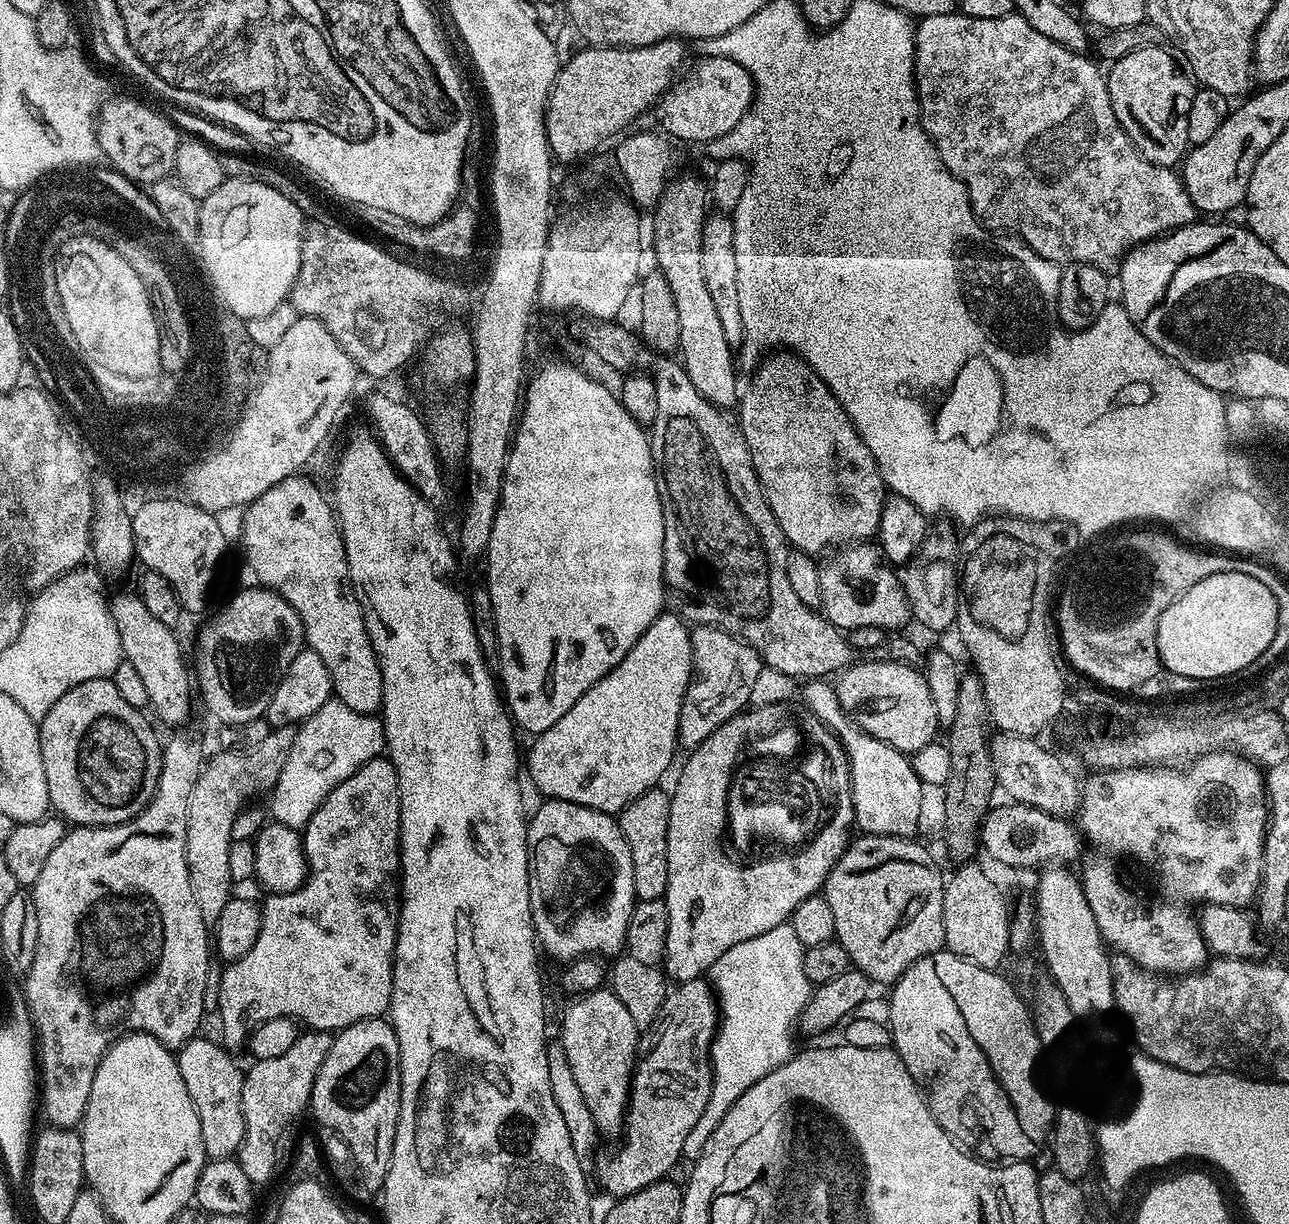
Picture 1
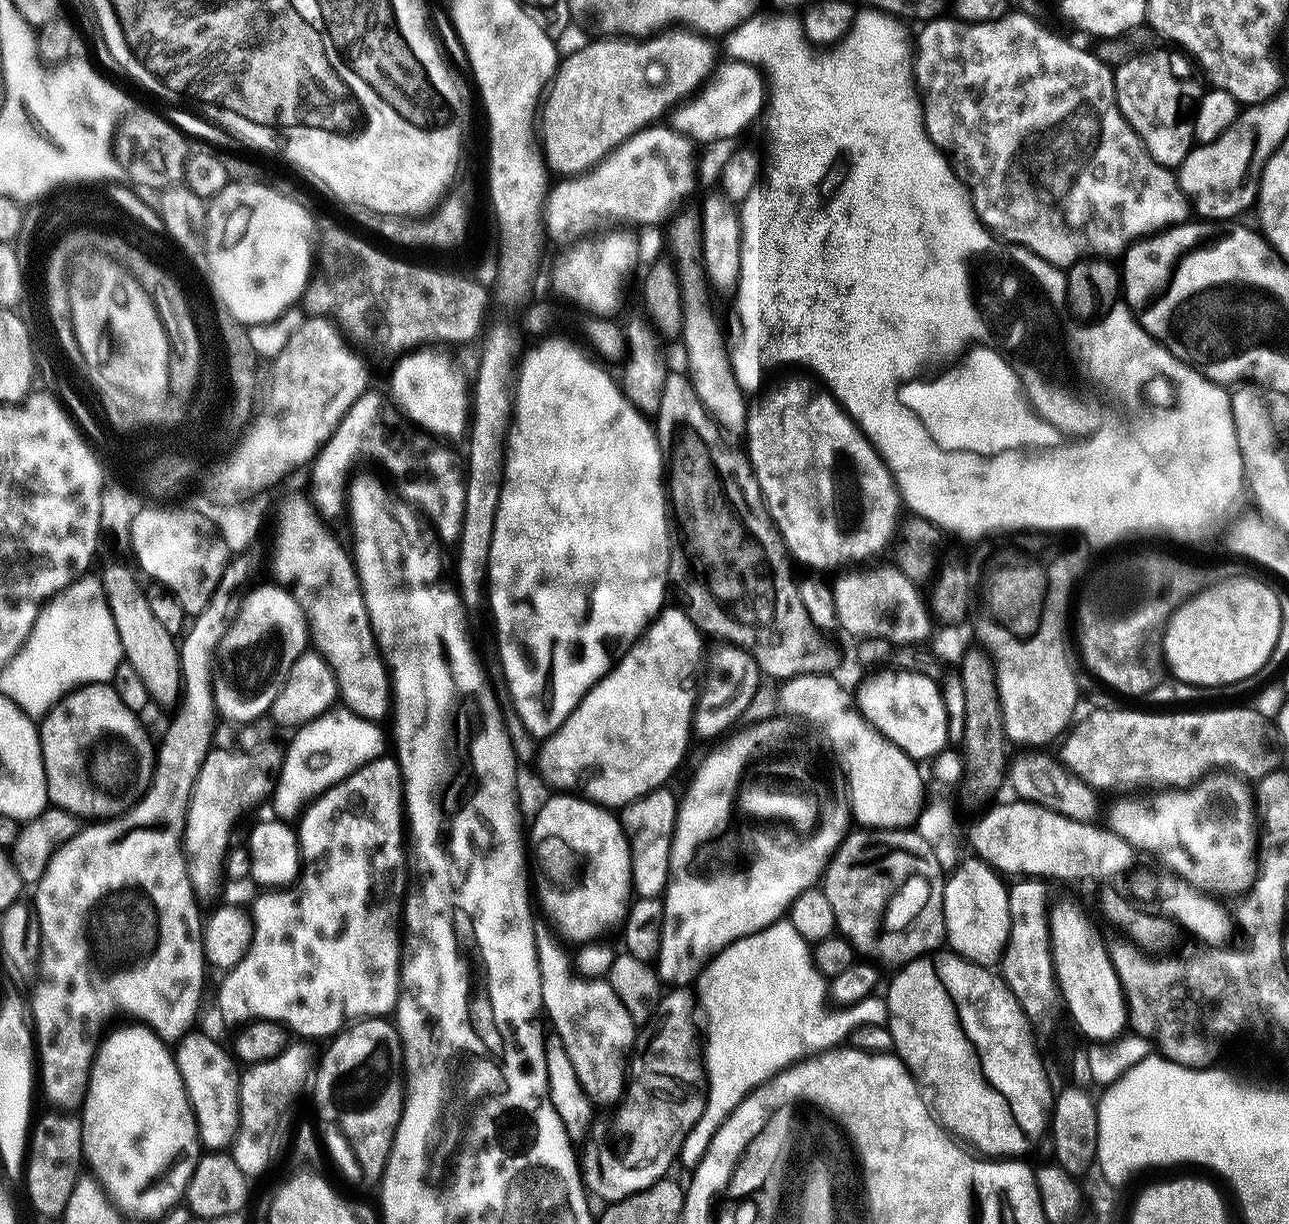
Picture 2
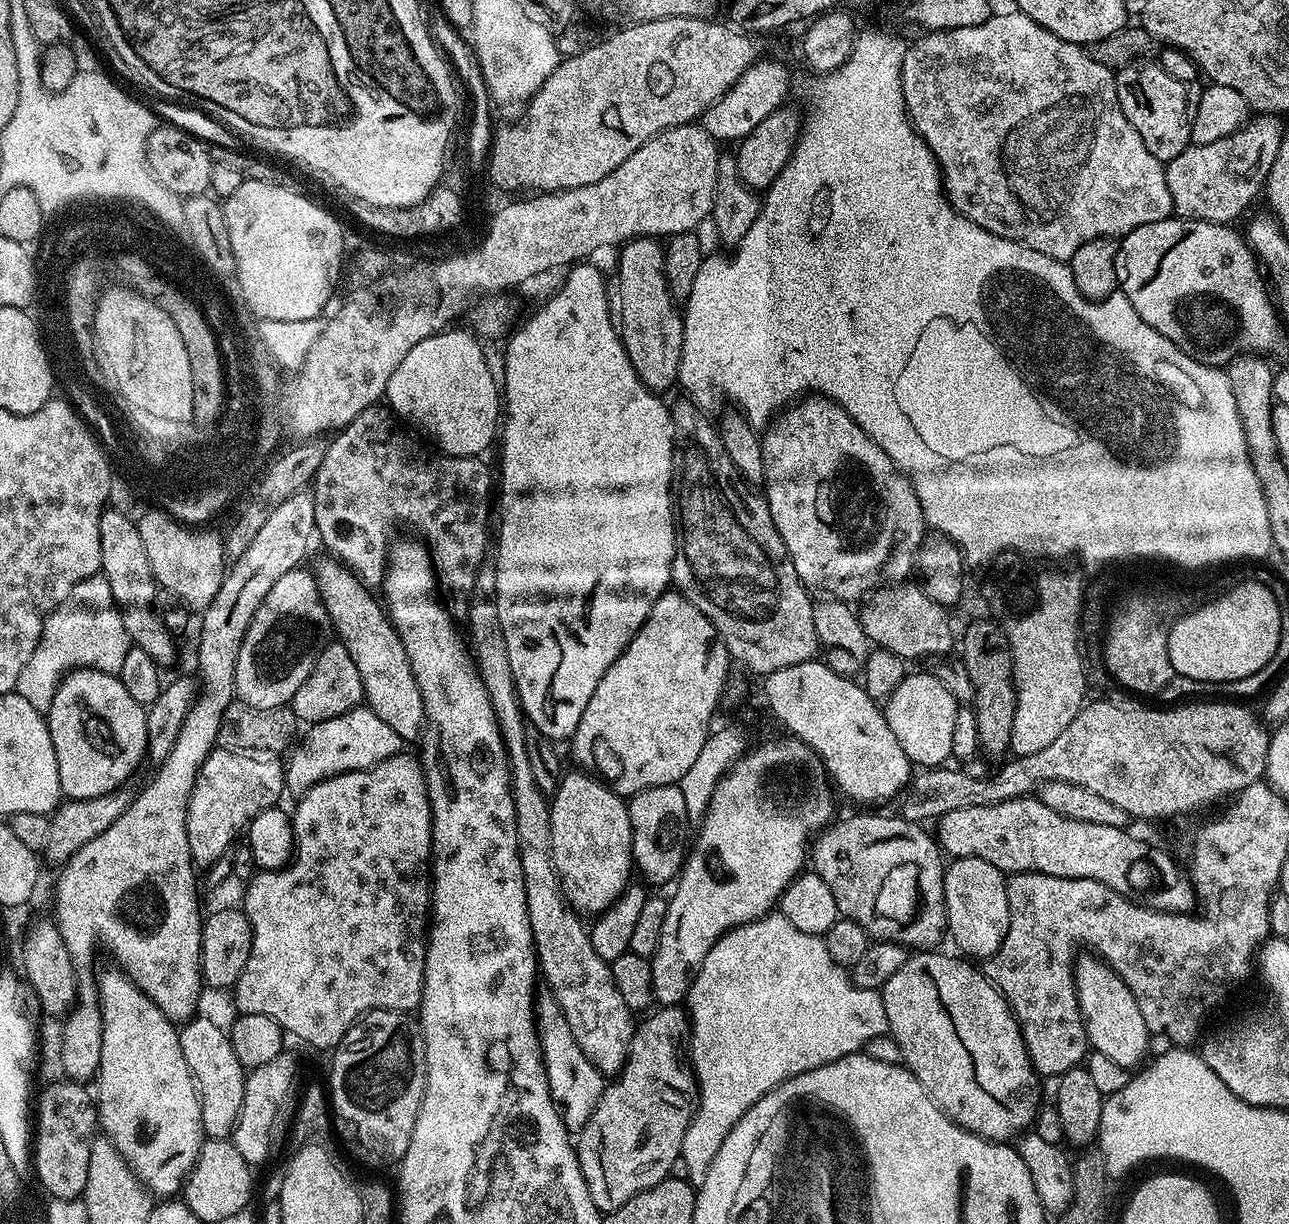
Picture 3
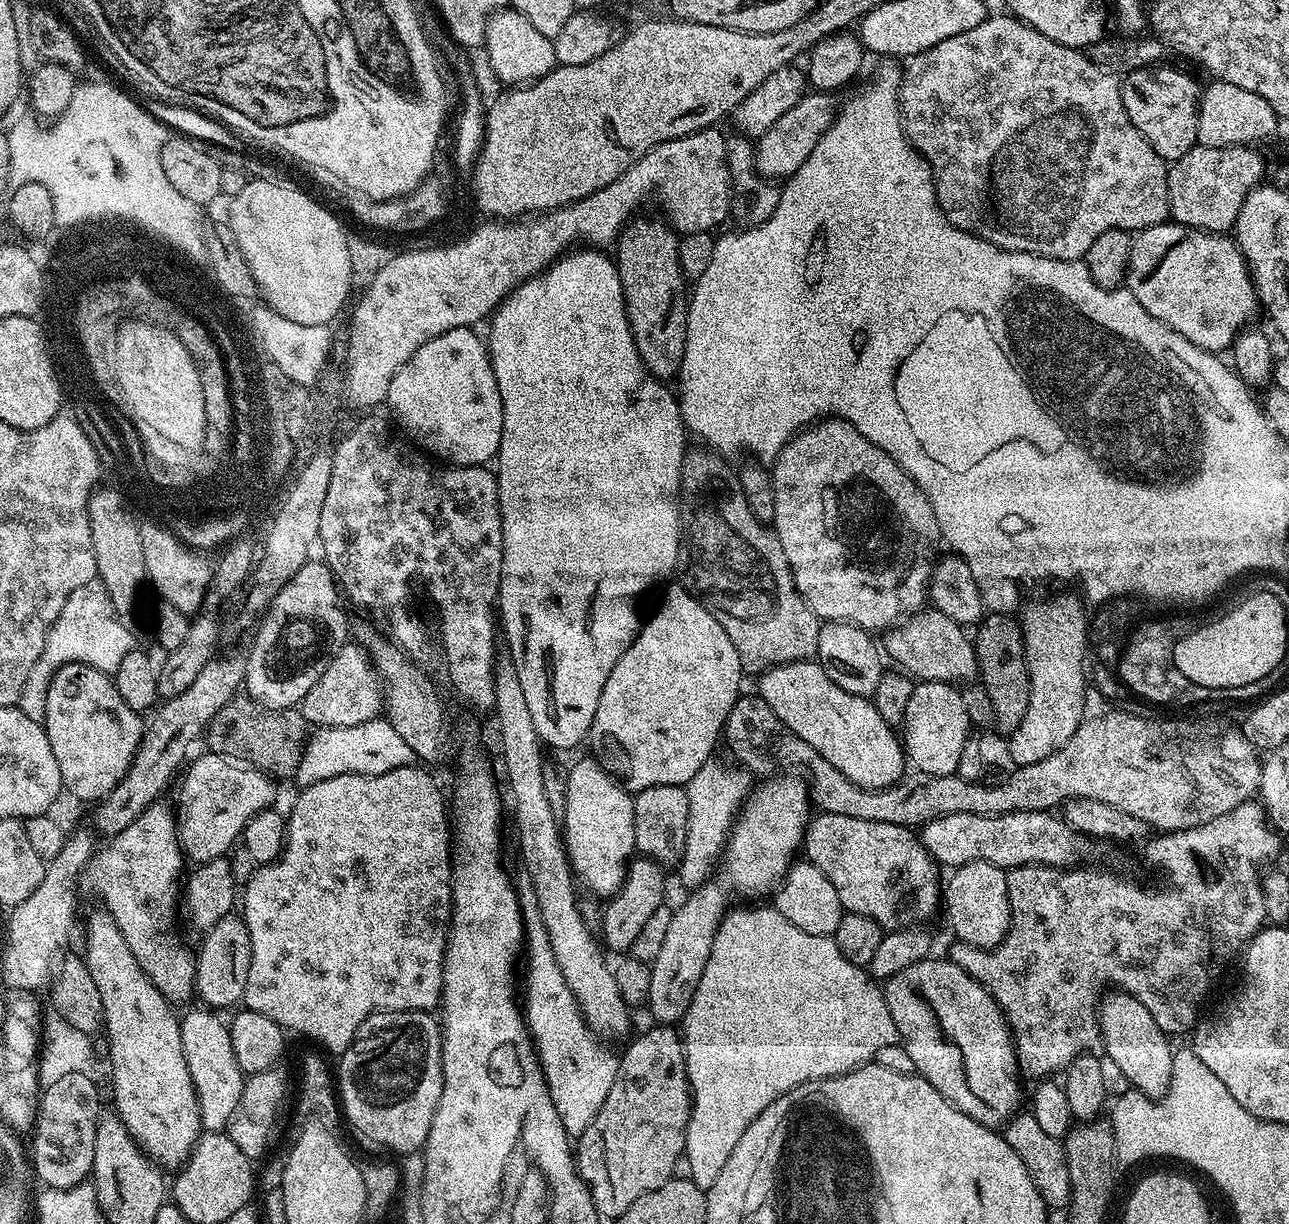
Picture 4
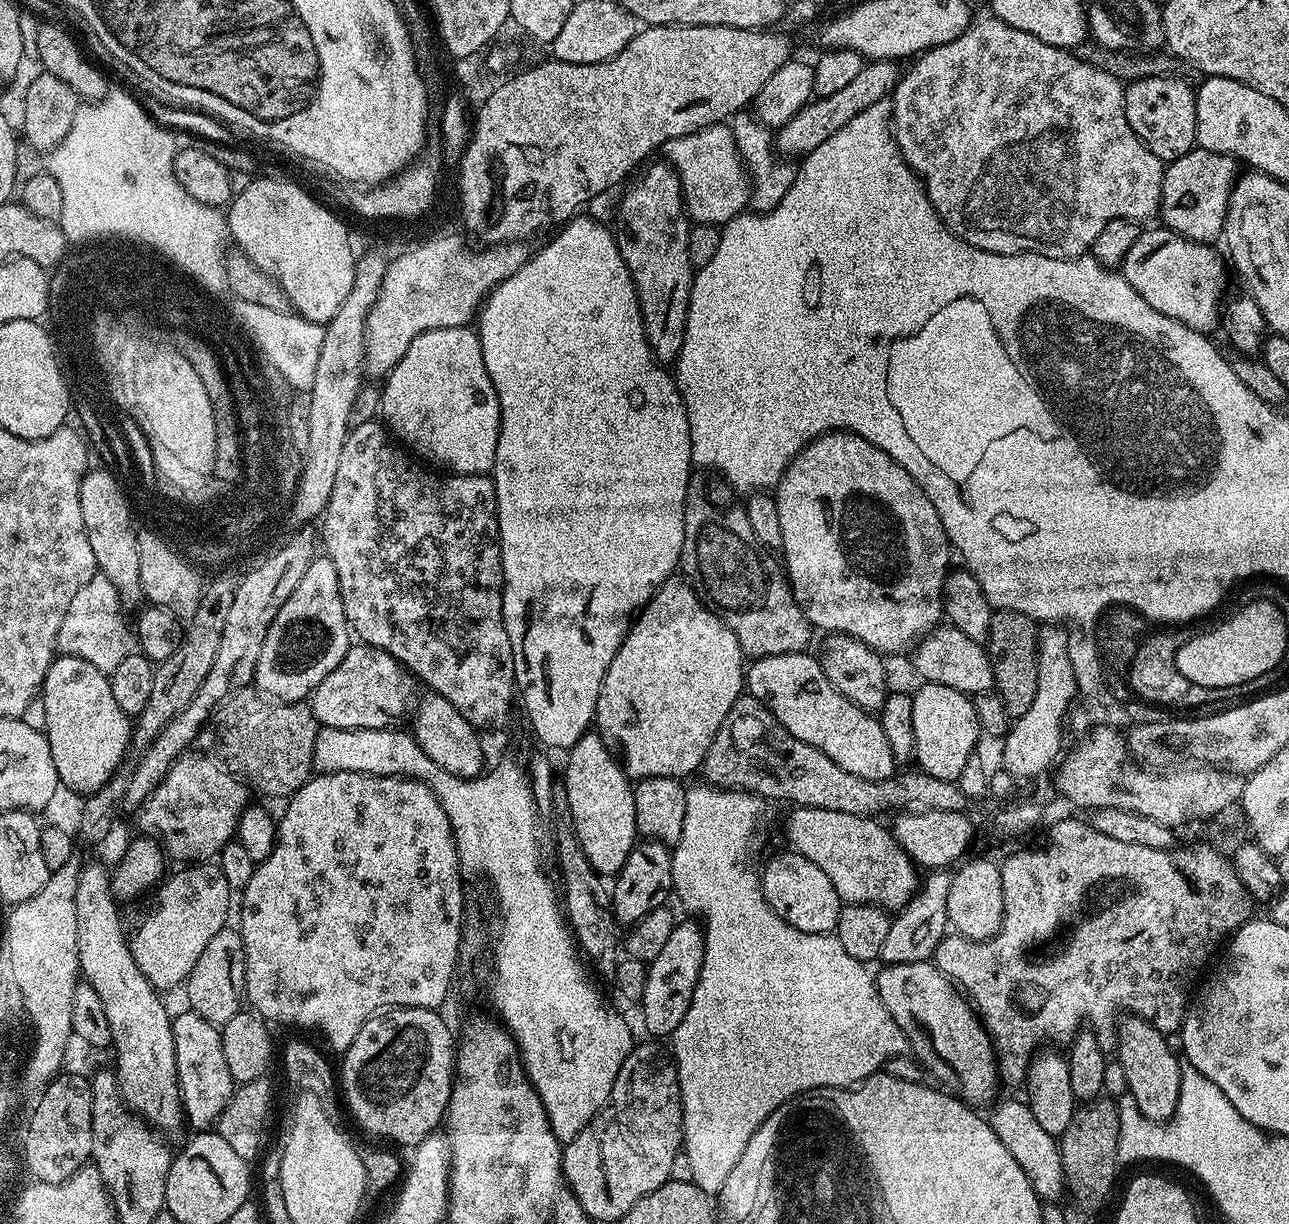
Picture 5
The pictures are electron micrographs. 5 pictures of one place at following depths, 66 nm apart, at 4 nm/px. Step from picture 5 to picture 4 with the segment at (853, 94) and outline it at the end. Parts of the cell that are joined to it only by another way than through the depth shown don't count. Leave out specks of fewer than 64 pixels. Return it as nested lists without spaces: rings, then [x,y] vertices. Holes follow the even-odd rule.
[[[812,90],[797,104],[790,106],[790,110],[786,110],[786,114],[782,114],[782,118],[778,118],[778,122],[774,122],[774,126],[770,126],[770,130],[766,130],[755,141],[757,173],[773,182],[780,182],[793,176],[798,166],[802,166],[802,162],[810,158],[814,146],[818,146],[822,134],[826,134],[826,130],[835,120],[838,111],[836,99],[833,93]]]

